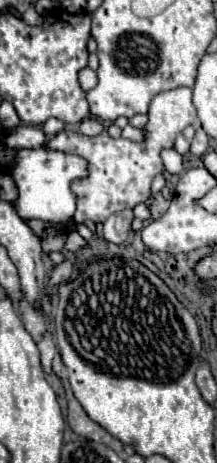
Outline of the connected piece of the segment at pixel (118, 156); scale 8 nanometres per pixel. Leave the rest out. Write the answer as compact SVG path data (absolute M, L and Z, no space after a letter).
M174 88L168 92L160 92L150 102L148 124L144 126L146 138L141 143L124 138L110 138L104 130L96 138L62 130L52 136L44 148L60 150L66 154L76 154L88 162L88 178L80 178L80 182L72 182L72 192L76 194L76 214L74 220L82 224L84 220L104 222L114 212L124 208L134 208L138 202L146 202L150 196L150 184L156 174L164 172L164 164L160 152L164 148L172 148L176 136L196 120L196 110L192 104L190 88Z

